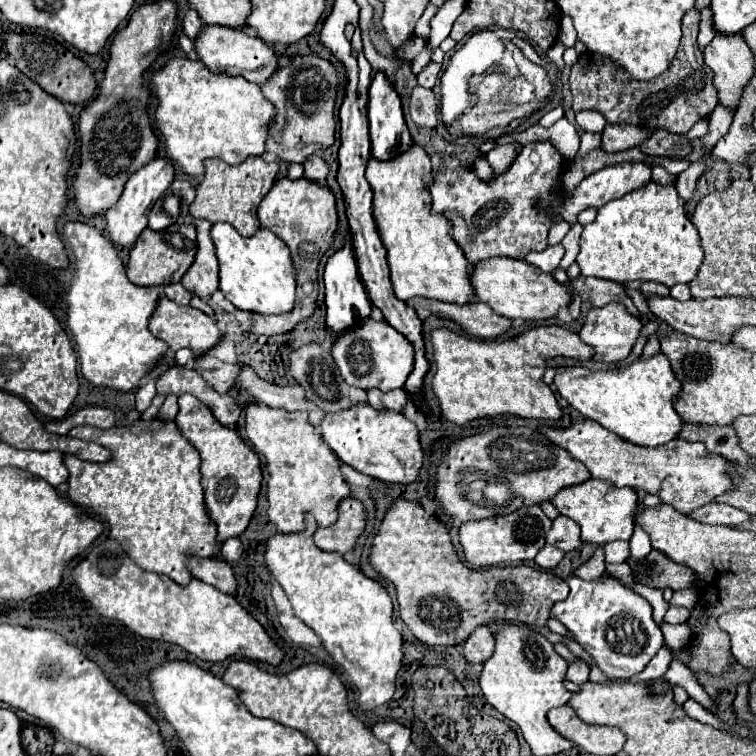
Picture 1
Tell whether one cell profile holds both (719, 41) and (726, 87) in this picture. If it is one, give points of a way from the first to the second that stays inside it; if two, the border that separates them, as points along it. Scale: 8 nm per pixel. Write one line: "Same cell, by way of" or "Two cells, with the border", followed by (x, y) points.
Same cell, by way of (730, 81)

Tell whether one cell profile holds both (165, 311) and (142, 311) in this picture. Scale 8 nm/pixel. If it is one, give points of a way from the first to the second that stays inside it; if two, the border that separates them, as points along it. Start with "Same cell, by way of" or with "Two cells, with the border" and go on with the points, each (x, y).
Two cells, with the border (163, 296), (158, 302), (152, 318), (150, 318), (149, 329), (156, 338), (168, 344), (169, 352)

